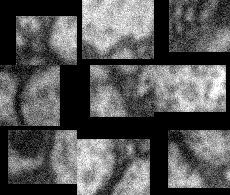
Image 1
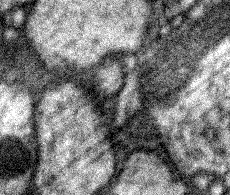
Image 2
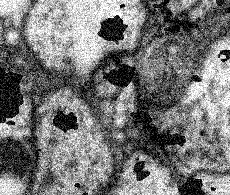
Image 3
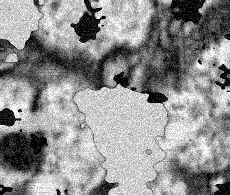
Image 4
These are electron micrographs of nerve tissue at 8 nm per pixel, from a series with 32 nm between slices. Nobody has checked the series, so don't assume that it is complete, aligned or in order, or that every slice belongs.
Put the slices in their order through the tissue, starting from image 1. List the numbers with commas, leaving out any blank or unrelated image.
1, 4, 2, 3

